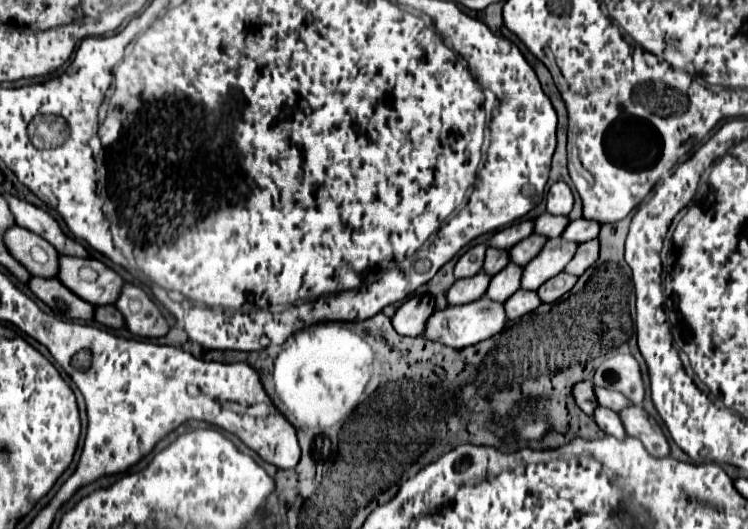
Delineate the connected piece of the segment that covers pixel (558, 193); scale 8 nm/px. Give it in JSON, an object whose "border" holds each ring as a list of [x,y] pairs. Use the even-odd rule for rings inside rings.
{"border":[[[559,181],[551,185],[547,193],[547,213],[551,215],[569,215],[573,209],[573,193],[567,183]]]}

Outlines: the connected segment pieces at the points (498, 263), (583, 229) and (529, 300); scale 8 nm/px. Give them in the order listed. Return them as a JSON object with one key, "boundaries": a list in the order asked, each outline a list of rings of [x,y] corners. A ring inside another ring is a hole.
{"boundaries":[[[[489,247],[487,253],[485,253],[485,261],[483,261],[483,271],[487,275],[497,275],[505,265],[509,263],[509,253],[507,251],[501,251],[501,249],[493,249]]],[[[577,219],[577,221],[571,221],[565,231],[563,231],[563,239],[569,239],[569,241],[575,241],[575,243],[585,243],[585,241],[591,241],[599,235],[599,229],[601,225],[595,223],[595,221],[587,221],[587,219]]],[[[517,291],[505,301],[505,313],[507,319],[519,319],[525,313],[531,313],[541,305],[539,297],[535,291]]]]}

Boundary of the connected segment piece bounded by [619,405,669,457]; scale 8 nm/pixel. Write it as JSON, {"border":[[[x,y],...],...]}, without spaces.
{"border":[[[629,405],[627,409],[619,411],[619,417],[623,421],[627,435],[637,437],[651,455],[655,455],[655,457],[669,455],[669,443],[661,431],[661,427],[643,407]]]}

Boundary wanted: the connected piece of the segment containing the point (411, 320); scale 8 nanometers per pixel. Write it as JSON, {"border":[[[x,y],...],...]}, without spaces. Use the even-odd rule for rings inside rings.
{"border":[[[429,293],[415,295],[415,297],[407,299],[397,309],[397,313],[393,315],[391,323],[393,323],[393,327],[395,327],[395,331],[399,335],[417,337],[417,335],[423,333],[425,321],[431,317],[433,311],[435,311],[435,299]]]}

